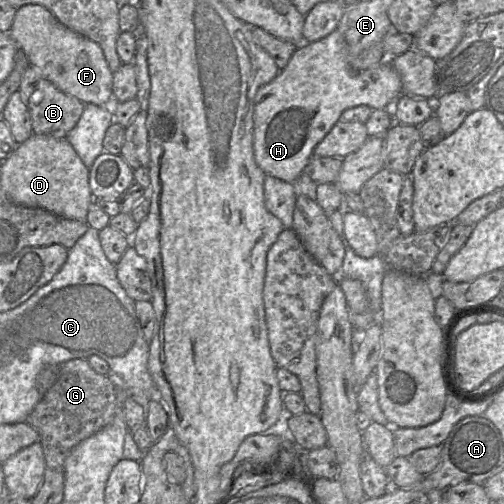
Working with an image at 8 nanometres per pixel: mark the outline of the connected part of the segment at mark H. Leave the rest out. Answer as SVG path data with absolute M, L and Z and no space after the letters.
M335 29L332 33L330 33L327 37L315 41L312 43L301 43L298 44L298 49L293 53L290 58L287 66L280 70L278 75L269 83L261 86L255 96L255 105L254 105L254 140L253 140L253 148L255 154L255 160L258 166L264 171L266 175L270 175L276 178L279 178L288 183L294 183L300 175L305 172L305 169L314 155L315 147L324 139L324 137L330 132L332 127L339 121L341 114L350 108L367 105L371 107L373 110L376 109L386 109L391 108L397 98L402 94L402 81L397 73L397 71L391 66L389 63L389 59L381 63L375 67L364 69L358 71L358 74L351 73L351 66L348 63L348 45L343 36L343 34Z

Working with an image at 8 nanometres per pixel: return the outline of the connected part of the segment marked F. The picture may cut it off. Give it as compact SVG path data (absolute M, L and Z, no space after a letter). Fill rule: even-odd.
M38 4L18 8L9 34L27 55L30 66L36 67L61 91L84 104L111 107L113 73L98 43L66 27L50 10Z

